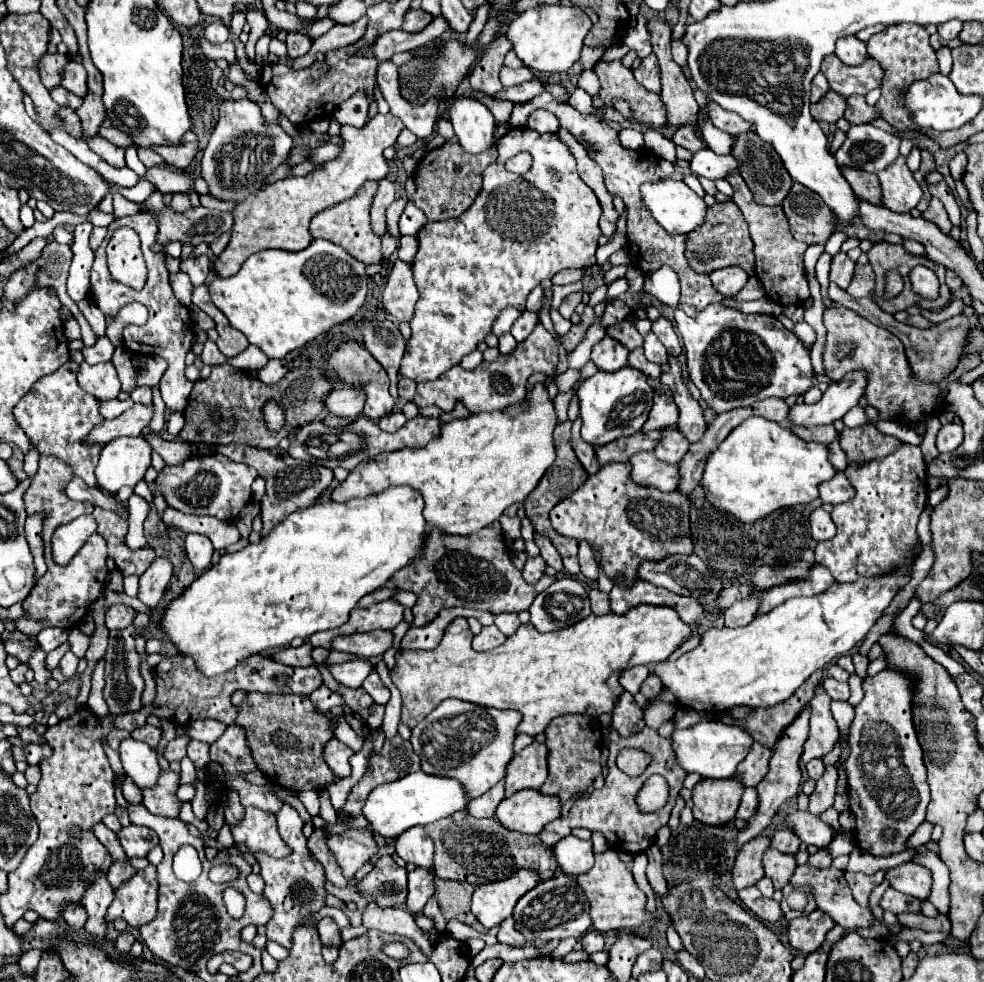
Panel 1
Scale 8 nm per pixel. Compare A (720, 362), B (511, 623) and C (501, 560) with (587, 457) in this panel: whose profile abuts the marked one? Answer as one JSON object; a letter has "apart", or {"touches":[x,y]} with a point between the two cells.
{"A":"apart","B":"apart","C":"apart"}

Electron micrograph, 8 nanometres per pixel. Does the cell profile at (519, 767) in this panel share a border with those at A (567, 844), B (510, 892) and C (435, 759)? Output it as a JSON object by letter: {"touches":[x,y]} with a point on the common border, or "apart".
{"A":"apart","B":"apart","C":{"touches":[507,767]}}

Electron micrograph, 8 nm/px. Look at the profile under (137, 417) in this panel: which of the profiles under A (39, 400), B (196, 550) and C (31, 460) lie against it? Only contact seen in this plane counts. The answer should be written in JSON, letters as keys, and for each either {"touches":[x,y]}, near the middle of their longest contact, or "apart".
{"A":{"touches":[90,433]},"B":"apart","C":"apart"}

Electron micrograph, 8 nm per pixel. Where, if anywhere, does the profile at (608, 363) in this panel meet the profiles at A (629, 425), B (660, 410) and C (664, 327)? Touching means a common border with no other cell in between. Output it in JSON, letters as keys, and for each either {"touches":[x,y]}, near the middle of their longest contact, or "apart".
{"A":{"touches":[612,371]},"B":"apart","C":"apart"}

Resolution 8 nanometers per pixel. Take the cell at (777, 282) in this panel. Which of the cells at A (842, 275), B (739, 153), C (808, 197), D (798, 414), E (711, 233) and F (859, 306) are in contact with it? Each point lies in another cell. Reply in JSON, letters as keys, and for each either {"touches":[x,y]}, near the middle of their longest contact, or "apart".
{"A":"apart","B":{"touches":[752,193]},"C":{"touches":[789,228]},"D":"apart","E":{"touches":[748,232]},"F":"apart"}

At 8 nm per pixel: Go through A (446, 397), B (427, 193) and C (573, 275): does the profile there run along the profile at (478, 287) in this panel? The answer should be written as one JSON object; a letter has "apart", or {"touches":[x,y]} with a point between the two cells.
{"A":{"touches":[439,376]},"B":{"touches":[481,183]},"C":{"touches":[566,269]}}

